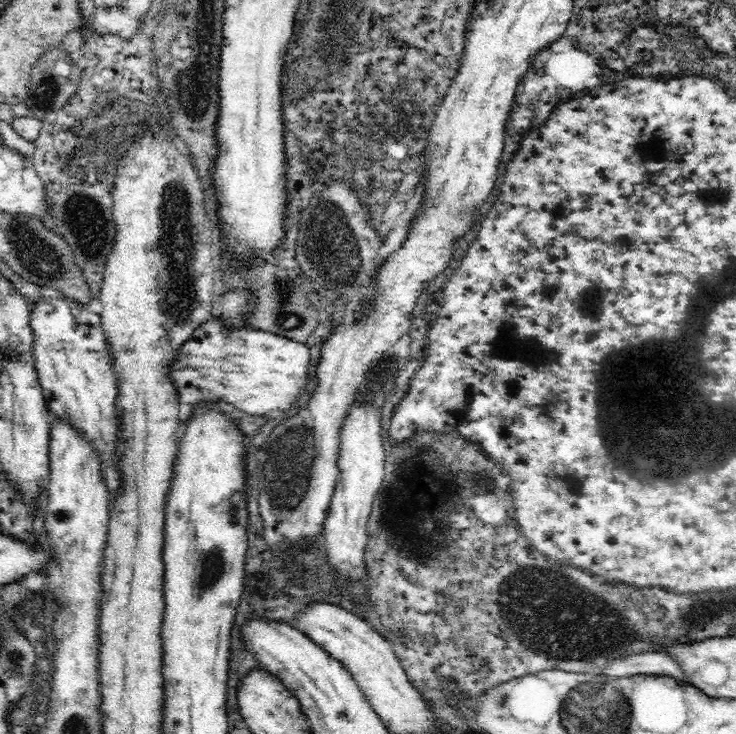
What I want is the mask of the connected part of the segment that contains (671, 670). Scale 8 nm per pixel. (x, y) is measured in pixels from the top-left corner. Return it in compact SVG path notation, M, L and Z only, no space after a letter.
M644 652L626 658L610 660L602 673L612 678L631 677L646 674L648 676L669 676L679 682L688 682L688 675L680 667L678 659L668 652Z

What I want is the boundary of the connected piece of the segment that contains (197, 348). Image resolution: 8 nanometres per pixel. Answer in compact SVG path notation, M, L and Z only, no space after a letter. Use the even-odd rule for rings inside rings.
M210 315L196 327L193 335L179 348L175 361L169 366L167 377L176 387L179 404L204 404L206 402L226 402L234 408L251 414L264 416L271 410L288 410L300 393L308 387L313 369L310 366L309 348L280 334L255 329L247 323L228 327L220 317Z

